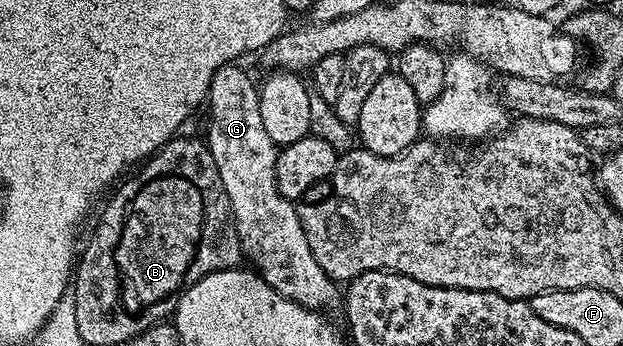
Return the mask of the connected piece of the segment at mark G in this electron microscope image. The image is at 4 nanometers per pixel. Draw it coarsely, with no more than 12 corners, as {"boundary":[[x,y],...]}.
{"boundary":[[240,66],[210,84],[204,134],[247,262],[309,309],[339,304]]}

